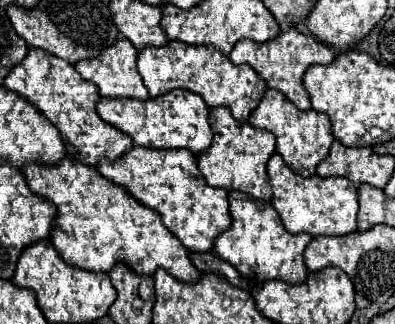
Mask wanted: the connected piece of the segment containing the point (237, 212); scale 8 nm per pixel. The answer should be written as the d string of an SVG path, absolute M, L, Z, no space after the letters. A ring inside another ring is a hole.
M230 190L228 202L230 202L232 224L214 240L214 252L222 260L230 262L242 276L256 282L266 282L272 278L284 280L288 284L304 282L308 270L304 266L302 252L312 240L312 236L288 234L270 202L258 202L256 198L240 190Z

